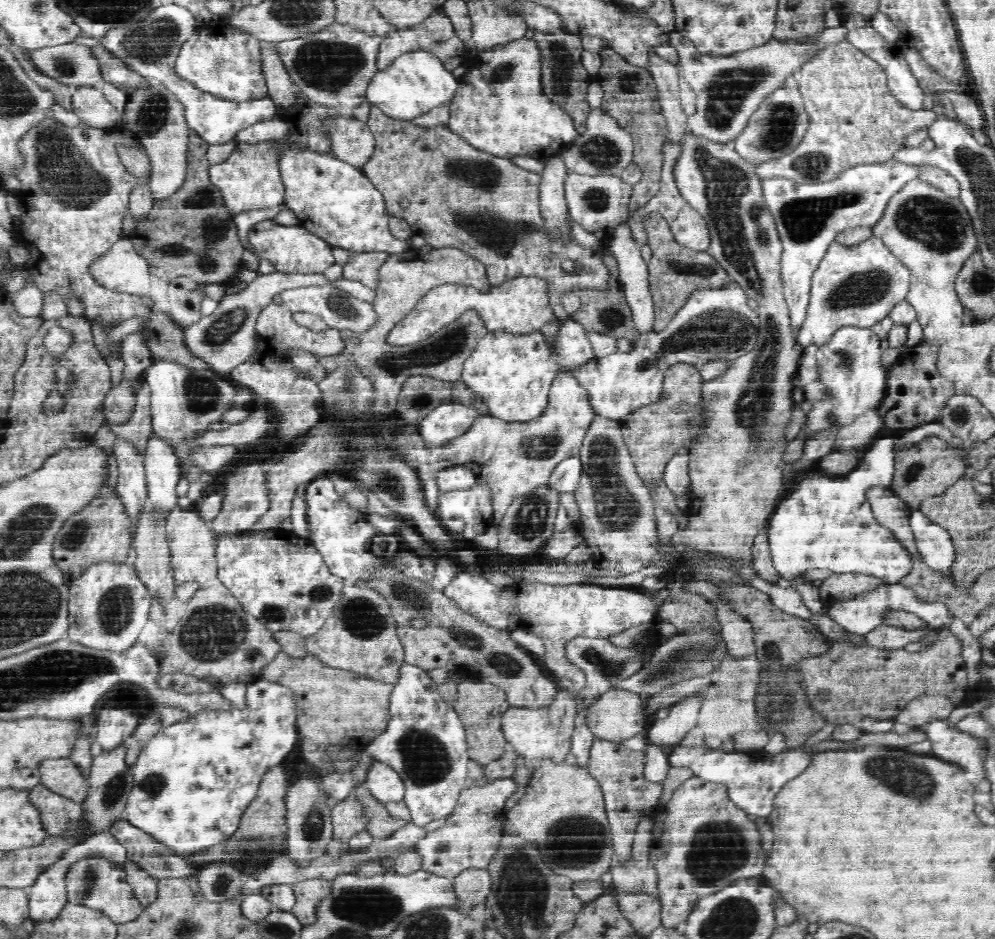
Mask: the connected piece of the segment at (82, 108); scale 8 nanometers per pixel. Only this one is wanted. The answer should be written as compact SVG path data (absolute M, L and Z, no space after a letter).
M79 86L71 94L71 109L87 126L104 128L121 122L122 114L108 102L98 86Z

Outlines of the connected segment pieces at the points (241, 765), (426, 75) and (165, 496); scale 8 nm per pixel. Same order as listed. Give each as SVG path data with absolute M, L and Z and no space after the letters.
M259 677L255 681L247 684L245 698L245 708L236 708L231 703L228 703L225 707L201 707L196 714L190 715L188 719L166 726L166 728L160 730L156 736L153 736L146 743L137 761L132 766L134 786L132 786L132 790L130 790L127 796L125 806L127 819L134 826L145 830L157 841L168 845L175 853L179 853L181 856L192 858L192 852L199 852L200 850L211 848L214 844L224 842L228 837L232 836L234 831L239 827L239 822L243 817L244 811L251 805L251 802L255 800L256 795L259 793L264 775L270 769L274 769L275 766L281 765L286 760L290 760L286 758L290 756L290 752L294 752L293 748L298 746L298 740L301 739L297 719L299 716L299 701L292 687Z
M416 50L400 56L392 66L378 71L366 93L367 101L374 102L392 118L408 121L428 112L437 105L449 104L459 85L459 77L452 70L424 50Z
M151 431L143 456L145 459L145 478L147 480L148 501L162 506L168 513L176 504L176 484L183 476L174 449L164 439Z

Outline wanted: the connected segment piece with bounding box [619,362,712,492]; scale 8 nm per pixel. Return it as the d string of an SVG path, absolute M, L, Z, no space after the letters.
M688 362L673 364L664 377L660 399L637 407L631 414L620 418L621 435L628 445L633 466L650 492L664 485L672 458L678 457L680 452L692 454L695 446L707 436L712 418L709 414L711 408L704 399L706 382L700 366Z

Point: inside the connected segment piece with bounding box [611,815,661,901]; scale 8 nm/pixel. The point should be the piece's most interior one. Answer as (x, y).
(639, 876)

